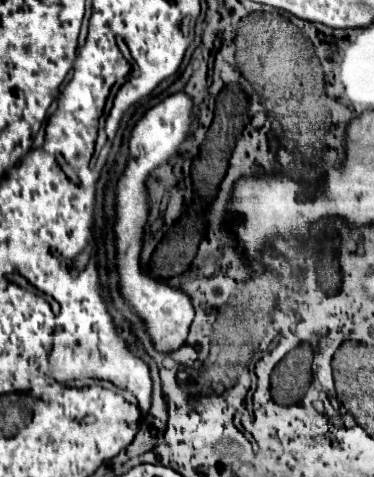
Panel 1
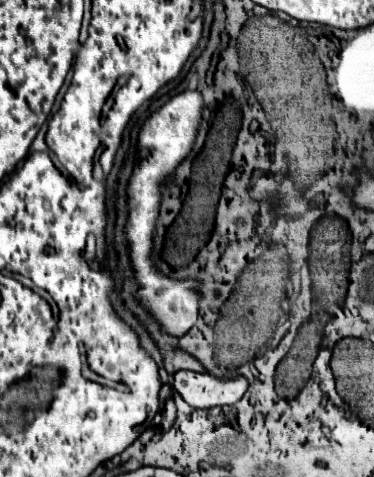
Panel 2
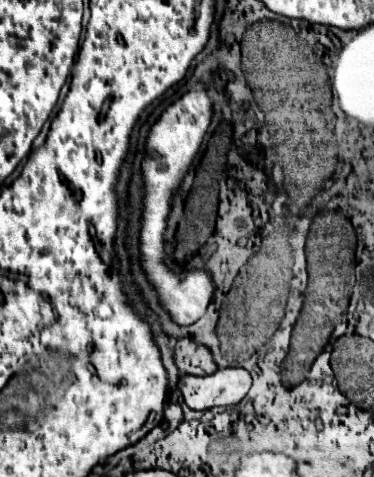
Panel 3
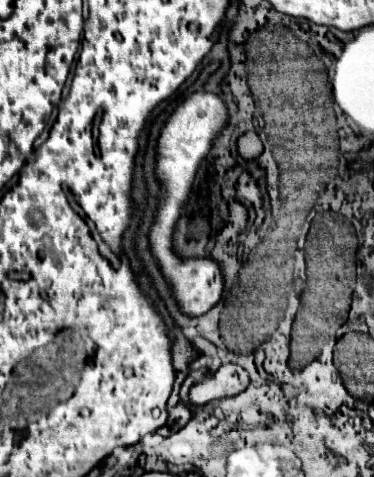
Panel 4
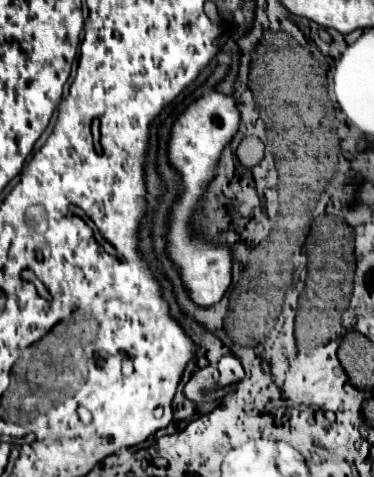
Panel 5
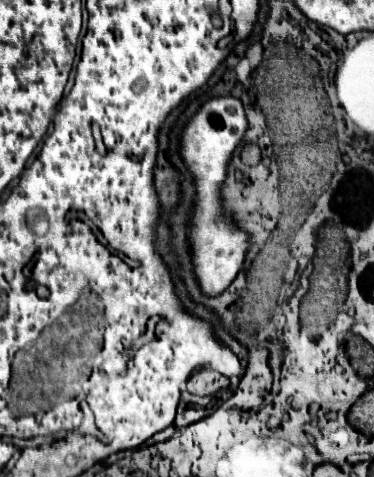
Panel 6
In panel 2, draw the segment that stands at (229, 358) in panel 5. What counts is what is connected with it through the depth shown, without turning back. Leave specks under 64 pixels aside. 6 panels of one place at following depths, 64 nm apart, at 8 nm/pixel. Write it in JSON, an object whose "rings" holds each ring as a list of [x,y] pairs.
{"rings":[[[180,370],[174,374],[174,390],[192,408],[210,408],[217,405],[236,404],[247,391],[249,383],[243,376],[226,379],[228,376],[196,374]]]}

